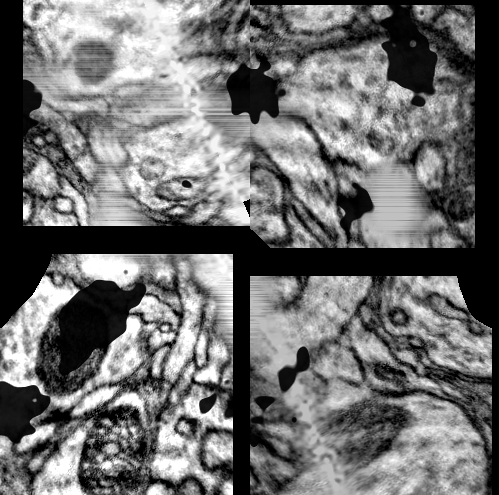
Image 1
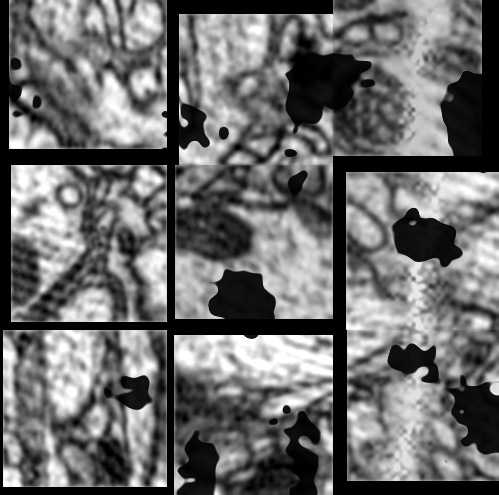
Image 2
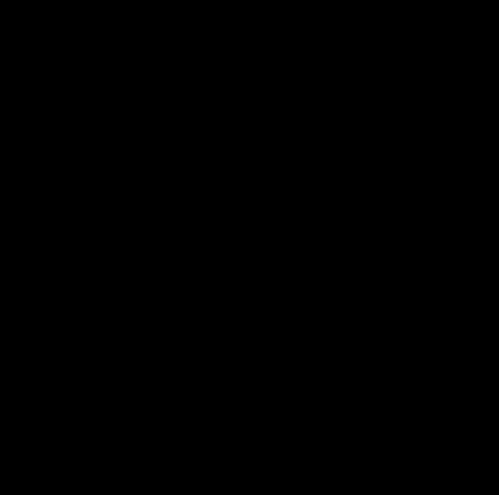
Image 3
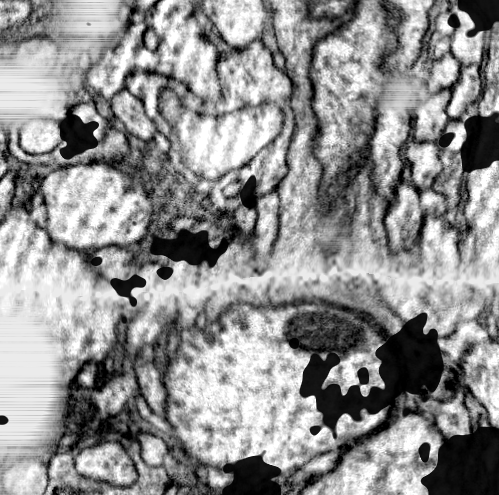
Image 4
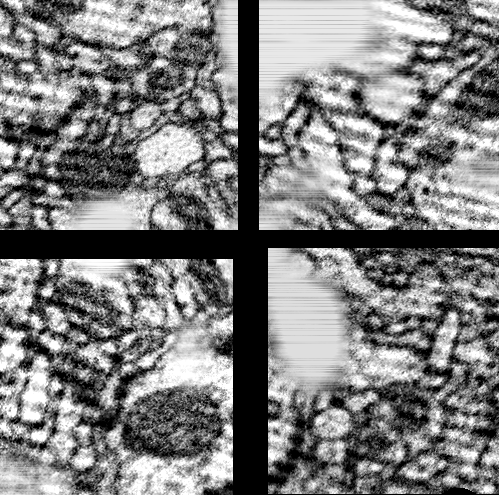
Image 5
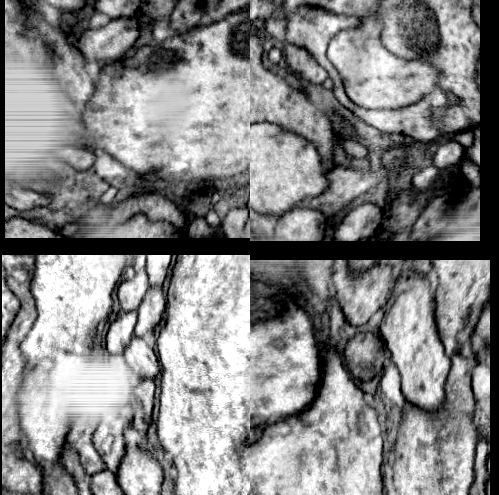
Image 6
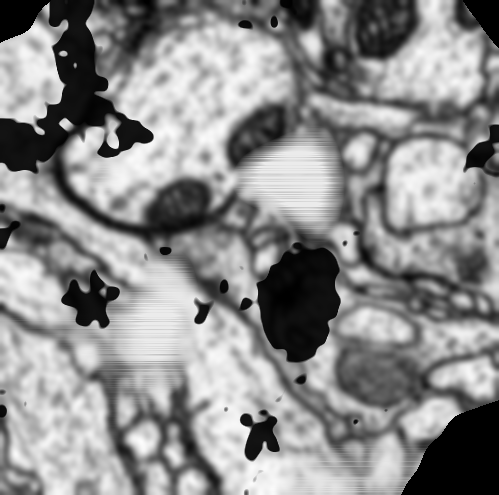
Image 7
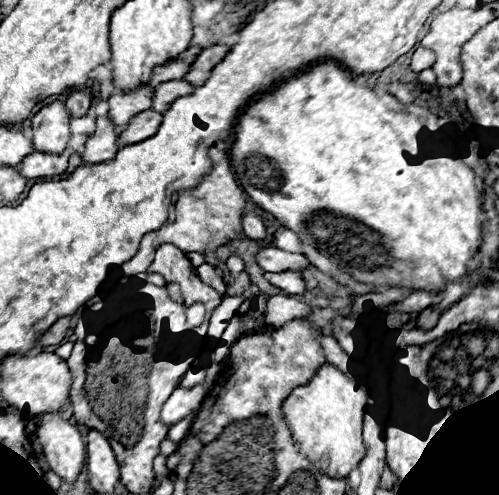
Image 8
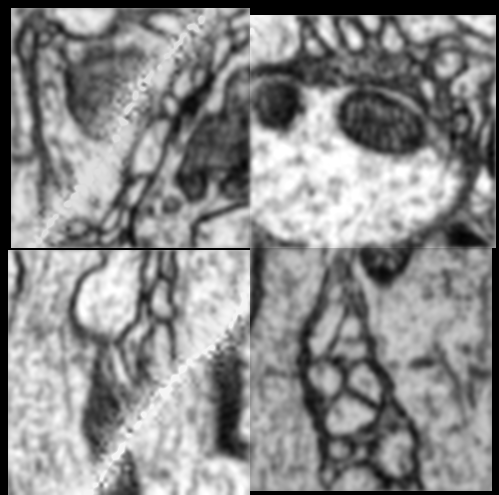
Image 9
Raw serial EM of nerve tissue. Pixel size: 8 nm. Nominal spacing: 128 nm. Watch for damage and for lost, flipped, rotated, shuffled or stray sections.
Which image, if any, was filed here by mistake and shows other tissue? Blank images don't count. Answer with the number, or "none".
5

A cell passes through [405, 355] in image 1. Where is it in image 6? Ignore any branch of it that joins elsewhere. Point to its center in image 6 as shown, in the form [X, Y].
[362, 298]

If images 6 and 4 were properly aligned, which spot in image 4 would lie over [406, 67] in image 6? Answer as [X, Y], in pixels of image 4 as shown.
[219, 130]

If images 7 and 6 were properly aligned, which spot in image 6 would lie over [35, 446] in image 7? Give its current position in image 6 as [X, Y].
[242, 443]

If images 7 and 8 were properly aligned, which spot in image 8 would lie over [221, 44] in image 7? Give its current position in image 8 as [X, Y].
[431, 176]

